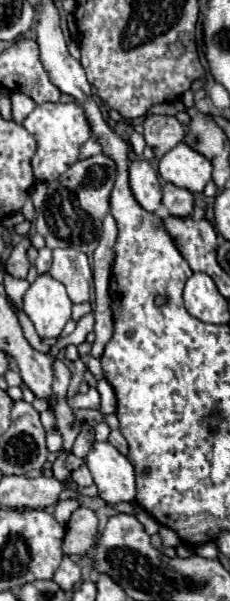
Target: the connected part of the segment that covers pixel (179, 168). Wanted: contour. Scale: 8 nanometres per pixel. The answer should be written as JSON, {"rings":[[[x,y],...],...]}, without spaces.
{"rings":[[[180,141],[160,159],[158,171],[168,183],[174,183],[188,191],[202,191],[210,181],[212,163],[190,145]]]}

